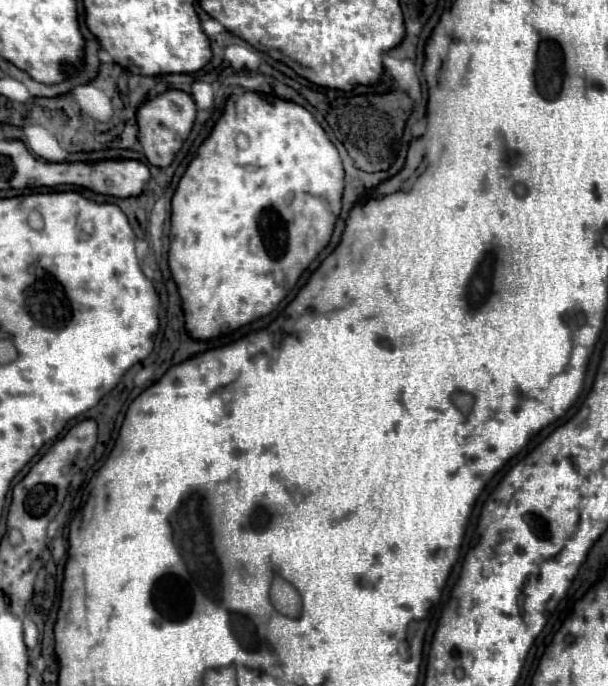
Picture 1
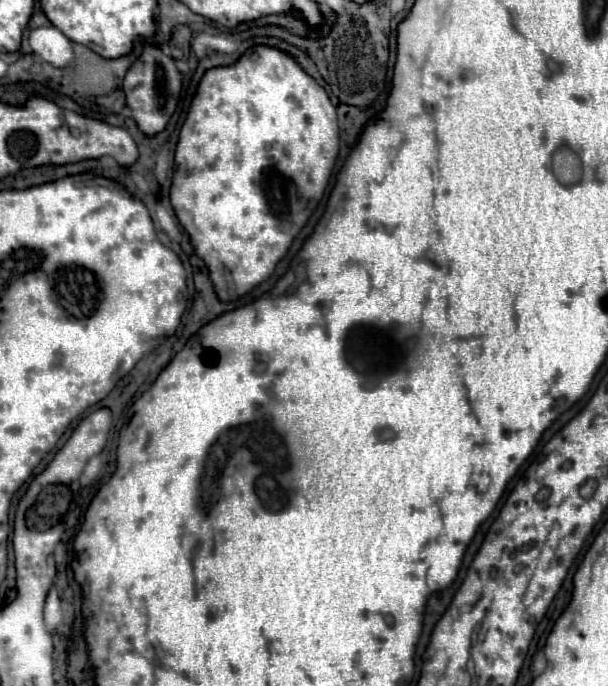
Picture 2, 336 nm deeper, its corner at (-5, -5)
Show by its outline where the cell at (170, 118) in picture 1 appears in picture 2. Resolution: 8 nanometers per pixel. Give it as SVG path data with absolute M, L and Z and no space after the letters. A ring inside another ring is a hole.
M146 45L142 57L130 67L130 71L126 73L126 79L124 79L126 103L132 109L134 121L138 123L138 127L144 135L154 137L166 129L170 117L174 115L174 111L178 107L180 87L182 87L182 79L180 79L180 73L178 73L172 57L164 55L164 51L158 47Z

